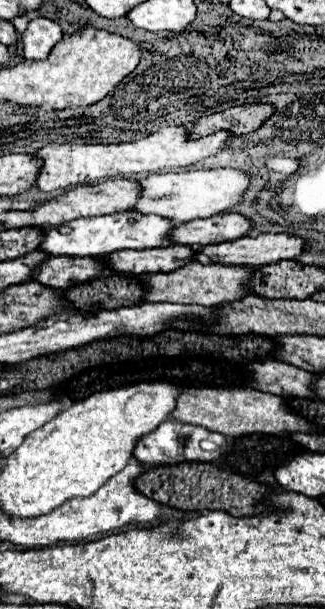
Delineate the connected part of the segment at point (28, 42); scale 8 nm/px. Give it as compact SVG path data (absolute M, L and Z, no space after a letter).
M35 18L23 34L23 56L27 60L43 60L49 56L51 48L63 38L59 24L47 18Z

